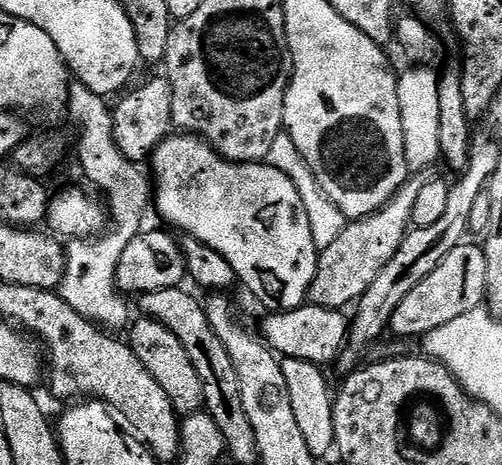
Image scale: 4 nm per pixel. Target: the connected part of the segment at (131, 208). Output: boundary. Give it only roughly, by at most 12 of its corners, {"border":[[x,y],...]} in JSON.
{"border":[[68,84],[84,175],[110,226],[64,247],[58,293],[123,332],[118,261],[145,226],[150,179],[118,149],[105,96]]}

